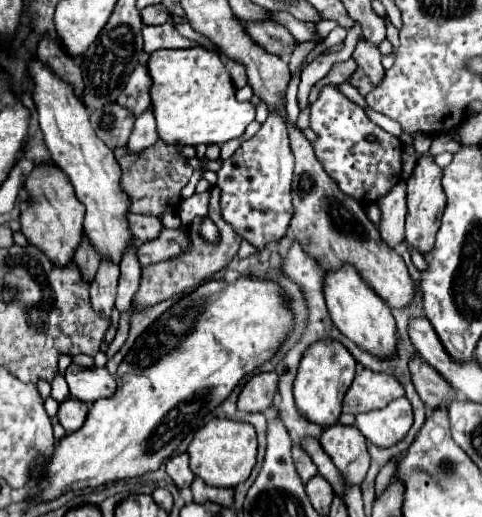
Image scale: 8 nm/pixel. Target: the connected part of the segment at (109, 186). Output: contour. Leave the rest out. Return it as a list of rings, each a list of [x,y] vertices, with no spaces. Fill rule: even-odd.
[[[37,60],[31,62],[29,72],[37,84],[37,92],[33,98],[39,110],[39,124],[45,136],[45,144],[51,152],[53,162],[67,174],[69,182],[73,184],[77,200],[87,210],[83,224],[87,240],[99,254],[99,258],[105,258],[105,254],[109,254],[109,258],[119,264],[121,250],[125,250],[129,242],[135,242],[127,220],[131,206],[129,194],[121,190],[121,168],[105,142],[95,136],[89,124],[87,108],[77,100],[71,86]]]

